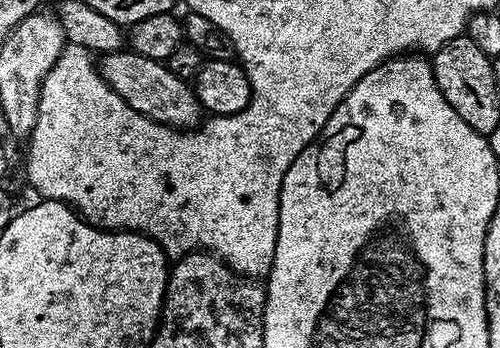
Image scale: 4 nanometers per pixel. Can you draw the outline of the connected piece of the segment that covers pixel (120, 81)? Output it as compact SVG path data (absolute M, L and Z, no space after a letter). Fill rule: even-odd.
M125 48L103 55L99 59L98 69L108 87L118 92L118 96L122 96L134 112L177 130L190 130L201 125L202 107L196 99L195 89L185 79L174 76L165 63L138 56L133 50Z

